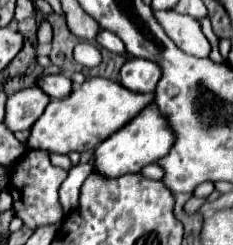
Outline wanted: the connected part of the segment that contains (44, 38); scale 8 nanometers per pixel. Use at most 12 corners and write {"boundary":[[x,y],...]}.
{"boundary":[[42,22],[38,30],[38,52],[48,54],[52,28]]}

